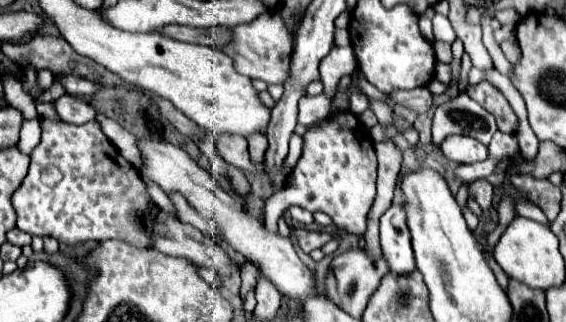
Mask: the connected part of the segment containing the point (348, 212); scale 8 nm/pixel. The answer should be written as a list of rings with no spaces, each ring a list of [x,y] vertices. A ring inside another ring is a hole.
[[[342,112],[334,116],[332,120],[322,122],[322,126],[308,128],[308,132],[304,134],[304,152],[300,162],[296,164],[292,174],[286,178],[284,188],[266,200],[264,224],[270,228],[270,232],[278,232],[278,218],[288,206],[296,204],[310,212],[324,212],[332,218],[332,222],[340,230],[362,236],[366,232],[366,218],[372,208],[374,196],[376,196],[376,154],[374,154],[372,142],[368,138],[368,132],[360,126],[360,120],[352,112]]]

